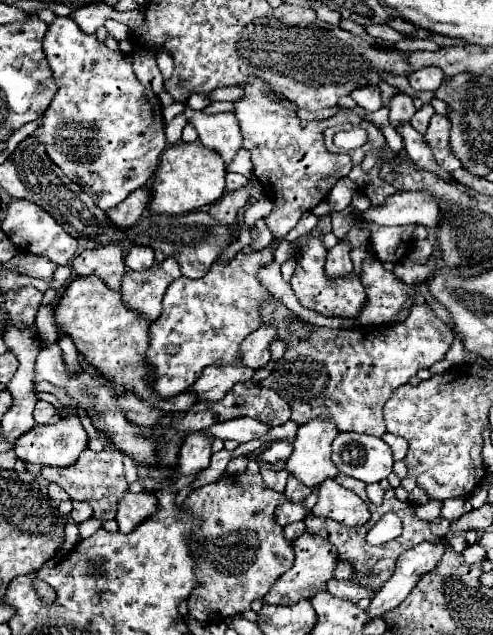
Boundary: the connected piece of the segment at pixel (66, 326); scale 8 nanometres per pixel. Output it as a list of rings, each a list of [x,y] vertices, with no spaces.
[[[76,277],[68,289],[64,291],[60,303],[56,305],[56,325],[60,333],[68,333],[76,345],[76,349],[86,357],[90,365],[94,365],[102,375],[110,377],[116,385],[124,385],[126,389],[136,391],[140,399],[148,405],[162,409],[164,413],[188,411],[196,403],[194,391],[178,393],[170,399],[162,399],[154,391],[154,383],[148,379],[150,367],[146,363],[146,351],[150,345],[150,325],[148,317],[142,317],[138,311],[122,305],[120,293],[110,291],[106,283],[100,283],[98,277]]]

